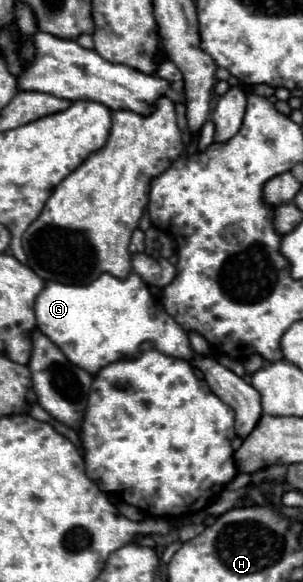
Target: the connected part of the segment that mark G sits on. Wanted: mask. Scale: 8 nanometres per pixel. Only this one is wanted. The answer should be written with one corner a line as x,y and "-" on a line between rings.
102,274
88,286
68,286
60,282
48,282
42,294
36,298
36,322
38,330
46,334
62,354
88,374
98,374
102,366
130,358
138,354
140,344
152,342
156,350
174,358
192,360
188,334
178,322
164,310
160,298
154,300
152,318
152,294
146,282
138,274
130,274
126,280

